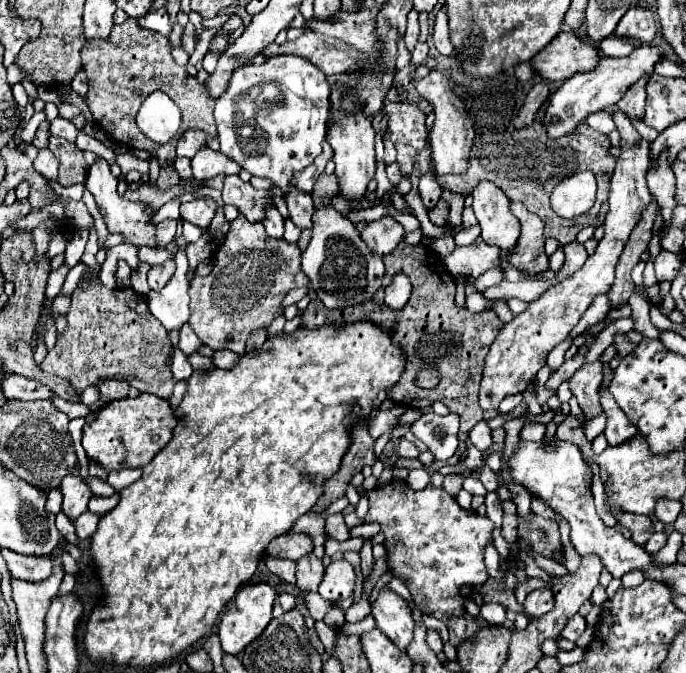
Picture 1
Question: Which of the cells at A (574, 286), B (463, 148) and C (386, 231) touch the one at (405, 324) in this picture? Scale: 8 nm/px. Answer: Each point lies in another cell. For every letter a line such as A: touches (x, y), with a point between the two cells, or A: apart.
A: touches (482, 369)
B: apart
C: touches (394, 248)

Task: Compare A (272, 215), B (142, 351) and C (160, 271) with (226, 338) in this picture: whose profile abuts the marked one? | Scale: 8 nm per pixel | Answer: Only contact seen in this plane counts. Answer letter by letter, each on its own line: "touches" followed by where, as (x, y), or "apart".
A: touches (269, 235)
B: apart
C: apart

